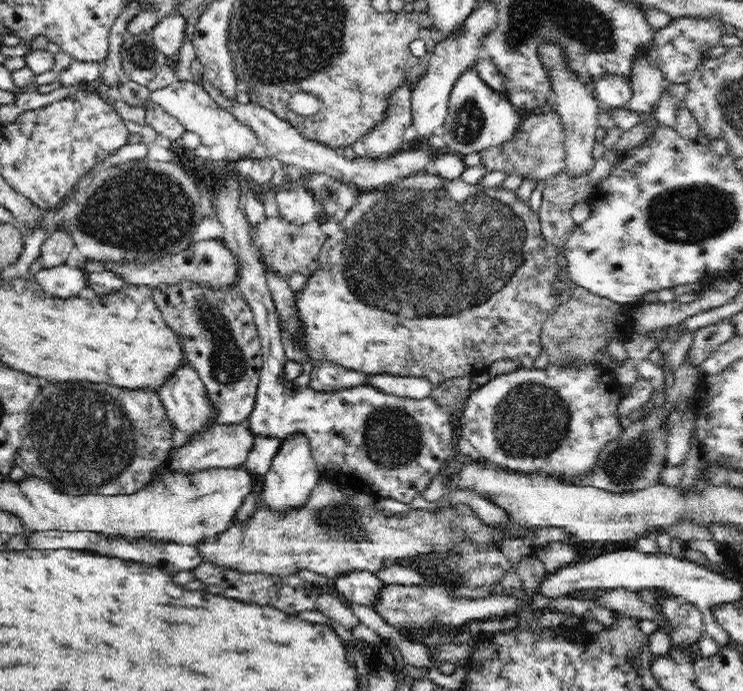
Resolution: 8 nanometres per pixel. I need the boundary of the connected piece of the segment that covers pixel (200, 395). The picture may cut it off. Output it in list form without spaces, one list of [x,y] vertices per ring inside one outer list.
[[[184,364],[170,376],[166,384],[158,388],[158,395],[161,396],[162,404],[166,408],[166,416],[175,424],[178,430],[182,430],[186,436],[194,436],[198,432],[205,432],[208,428],[216,425],[216,407],[214,401],[208,396],[208,391],[202,383],[198,373],[189,365]]]

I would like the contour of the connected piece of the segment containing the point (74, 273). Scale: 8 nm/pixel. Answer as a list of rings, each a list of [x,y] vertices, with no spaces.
[[[68,265],[41,268],[32,277],[50,295],[62,299],[78,297],[87,286],[87,272],[83,266]]]

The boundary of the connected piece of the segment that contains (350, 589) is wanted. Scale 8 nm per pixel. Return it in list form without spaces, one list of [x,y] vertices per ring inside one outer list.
[[[354,571],[334,580],[336,594],[350,603],[370,608],[376,604],[380,590],[387,586],[378,576],[366,571]]]

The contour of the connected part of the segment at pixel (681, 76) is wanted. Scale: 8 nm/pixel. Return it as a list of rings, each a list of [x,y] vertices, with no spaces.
[[[683,17],[672,20],[672,23],[659,31],[656,41],[658,57],[666,64],[666,72],[670,72],[670,80],[676,84],[687,83],[697,69],[704,52],[719,44],[725,36],[723,24],[716,19],[694,19]]]

